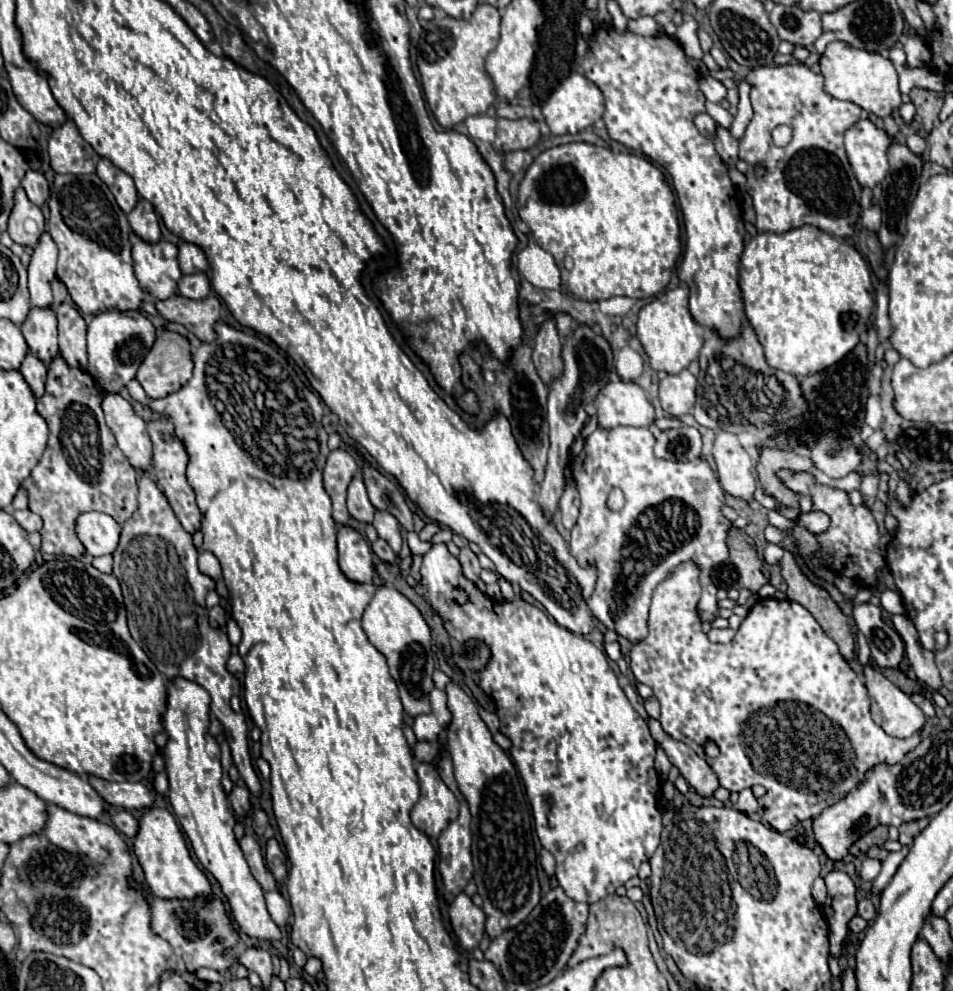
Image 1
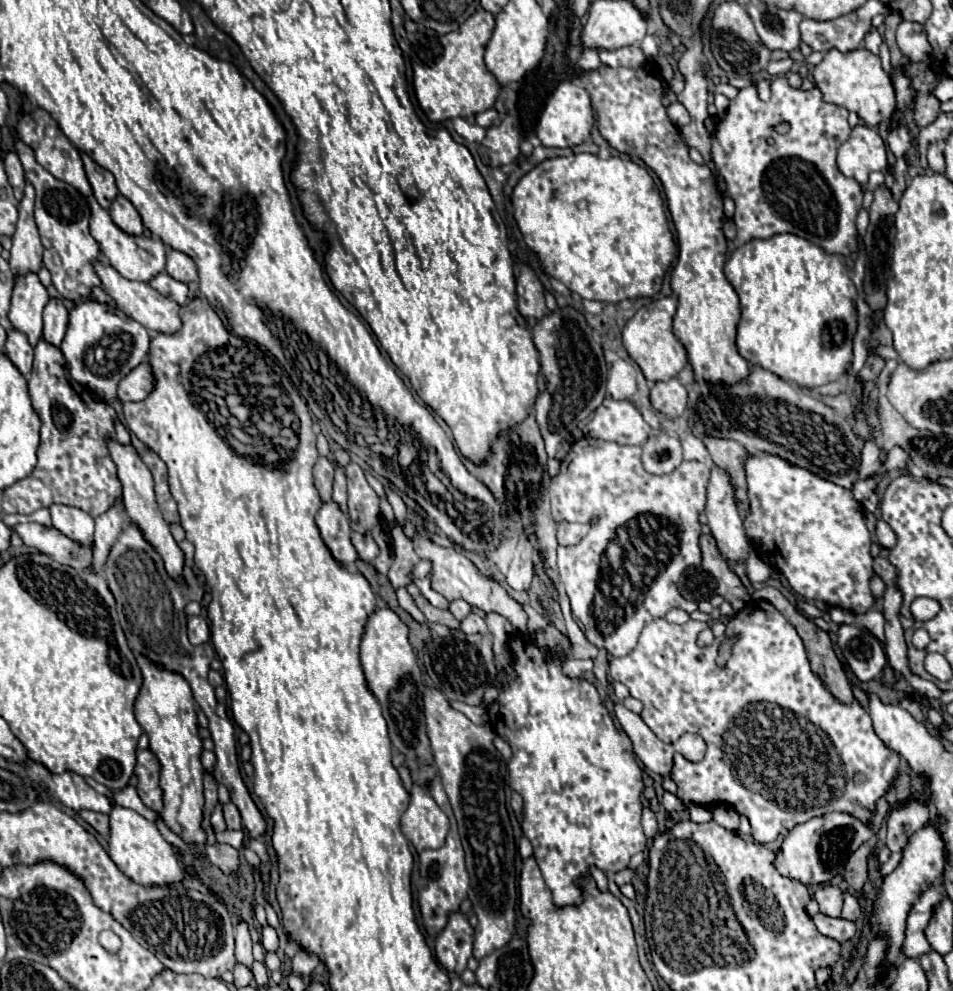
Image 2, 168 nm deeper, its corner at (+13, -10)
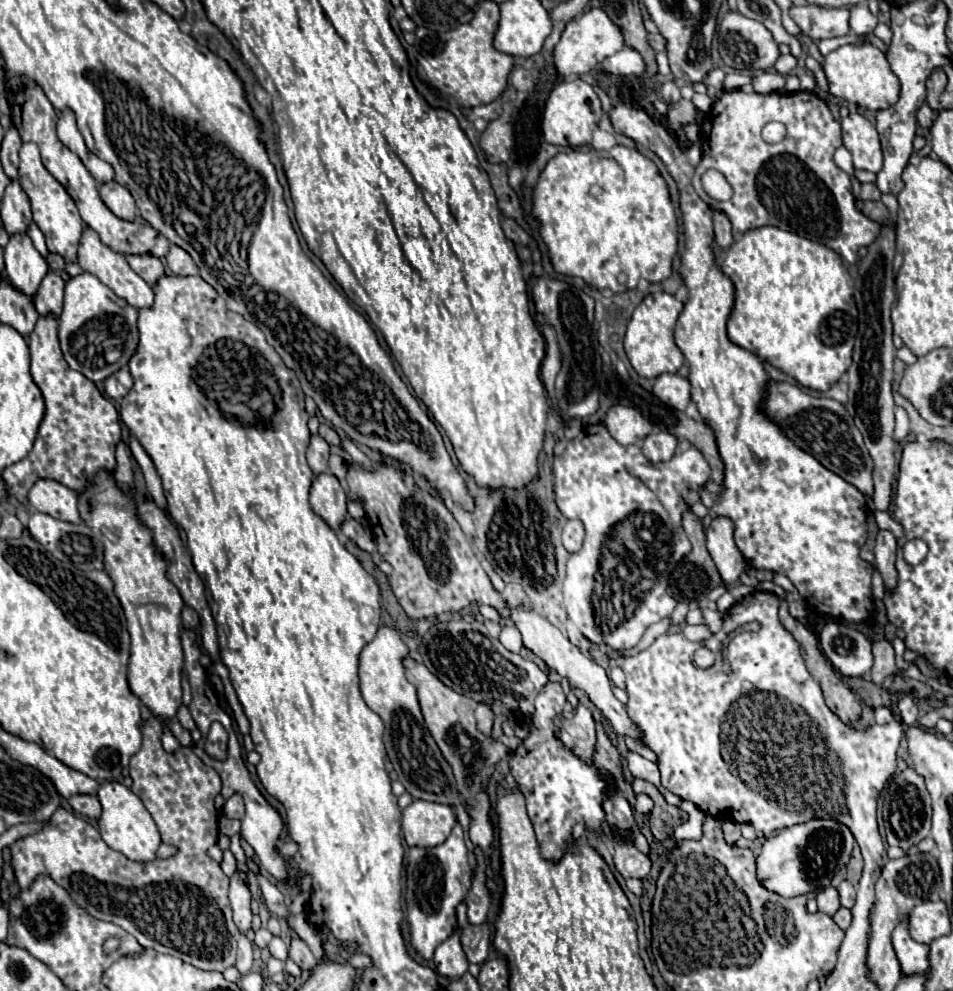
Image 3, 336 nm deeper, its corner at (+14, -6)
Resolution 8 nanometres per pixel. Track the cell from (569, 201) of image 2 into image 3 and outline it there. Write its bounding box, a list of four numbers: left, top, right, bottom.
[532,146,678,292]

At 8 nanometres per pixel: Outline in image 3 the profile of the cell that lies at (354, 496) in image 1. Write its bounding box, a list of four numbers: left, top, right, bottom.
[328,454,346,482]

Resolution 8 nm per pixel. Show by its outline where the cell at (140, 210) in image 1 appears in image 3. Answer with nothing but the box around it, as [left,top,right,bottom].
[98,180,136,220]

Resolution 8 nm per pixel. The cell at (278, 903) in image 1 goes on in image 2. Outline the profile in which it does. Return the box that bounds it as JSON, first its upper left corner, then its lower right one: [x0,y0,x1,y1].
[261,926,279,952]

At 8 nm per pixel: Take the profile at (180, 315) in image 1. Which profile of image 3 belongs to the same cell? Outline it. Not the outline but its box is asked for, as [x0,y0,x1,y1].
[78,228,154,308]

